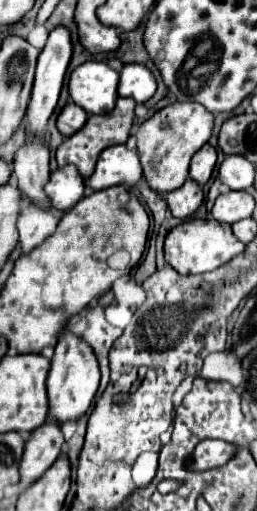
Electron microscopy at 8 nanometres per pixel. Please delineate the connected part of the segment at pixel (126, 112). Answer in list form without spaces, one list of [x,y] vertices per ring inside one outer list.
[[[117,98],[117,104],[113,108],[113,112],[107,114],[99,114],[99,116],[89,116],[89,120],[85,122],[85,126],[75,132],[75,136],[69,136],[63,140],[63,144],[57,148],[57,164],[65,166],[65,164],[75,164],[81,172],[83,178],[93,174],[95,162],[99,158],[99,154],[113,144],[125,144],[133,126],[133,108],[135,108],[135,100],[129,98]]]

